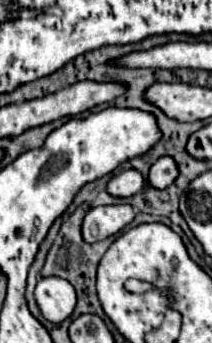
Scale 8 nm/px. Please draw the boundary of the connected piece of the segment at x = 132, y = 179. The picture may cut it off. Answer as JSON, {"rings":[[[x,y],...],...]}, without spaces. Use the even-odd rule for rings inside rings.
{"rings":[[[123,170],[119,174],[115,174],[111,180],[109,180],[109,186],[107,186],[107,192],[111,196],[117,196],[117,198],[129,198],[133,194],[137,194],[139,190],[143,190],[145,186],[145,180],[143,180],[143,174],[139,170]]]}

